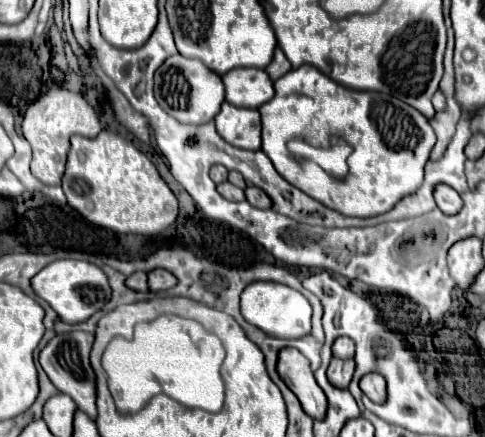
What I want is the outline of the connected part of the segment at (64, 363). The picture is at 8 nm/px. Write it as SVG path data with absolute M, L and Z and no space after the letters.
M70 331L70 333L54 335L40 353L40 365L58 391L72 397L80 411L96 419L96 387L94 387L96 383L94 383L94 371L88 359L92 343L94 343L94 337L86 331Z

